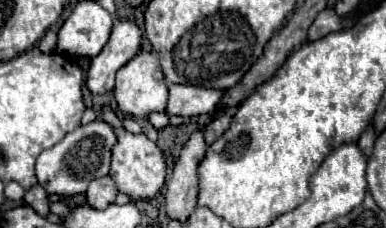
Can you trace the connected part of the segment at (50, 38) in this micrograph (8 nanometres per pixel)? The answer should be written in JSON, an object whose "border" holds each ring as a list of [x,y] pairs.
{"border":[[[46,31],[46,35],[40,39],[38,47],[42,53],[54,53],[56,51],[56,43],[58,43],[58,35],[54,31]]]}

